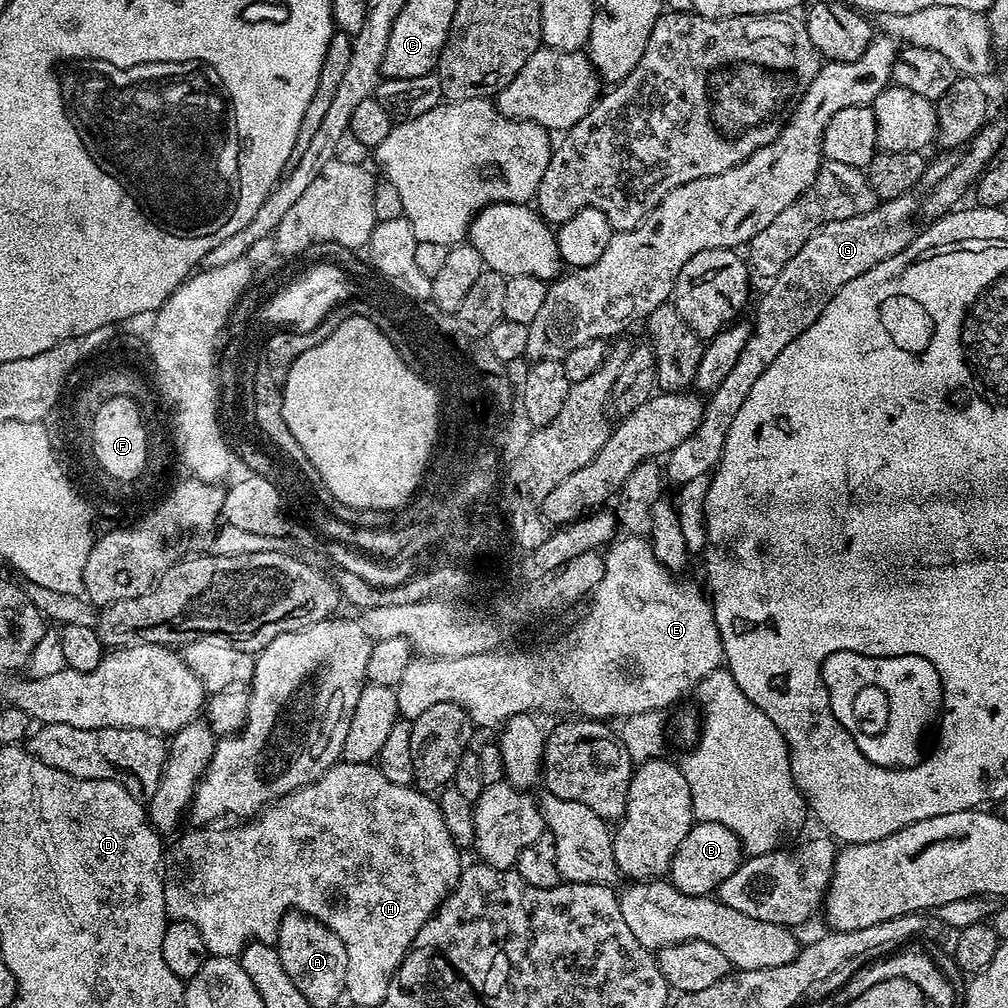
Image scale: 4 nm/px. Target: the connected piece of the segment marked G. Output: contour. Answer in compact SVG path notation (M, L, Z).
M915 195L899 196L877 203L874 210L866 214L857 214L850 218L835 220L824 224L808 239L806 246L782 266L777 276L771 277L768 289L756 308L756 320L752 324L752 336L738 354L738 362L726 378L722 379L716 390L707 397L704 405L704 421L666 457L666 476L676 486L690 482L690 478L708 476L720 463L722 450L726 446L726 434L730 434L730 422L742 410L742 402L746 402L746 394L754 387L754 382L762 378L762 374L802 334L816 321L818 314L826 310L830 298L846 286L858 274L866 274L878 262L888 256L902 251L911 242L914 235L912 219L918 216L918 200Z

